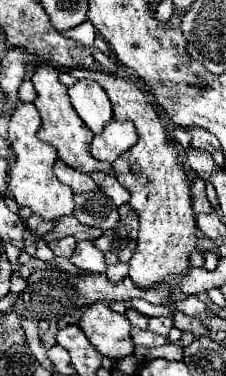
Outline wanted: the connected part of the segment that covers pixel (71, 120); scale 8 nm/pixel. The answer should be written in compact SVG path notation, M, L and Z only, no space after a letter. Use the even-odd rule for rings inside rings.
M50 64L36 66L36 70L32 74L32 84L34 84L36 94L38 94L36 100L34 100L34 106L36 106L36 110L40 112L40 118L42 118L38 138L42 142L52 144L56 148L58 156L78 172L90 174L90 172L96 172L96 170L104 170L104 172L114 174L112 164L94 160L90 156L90 140L92 140L94 132L90 132L90 128L86 128L86 124L82 124L82 120L76 116L76 112L74 112L74 108L70 104L70 98L68 98L68 88L58 80L58 74L60 72Z

